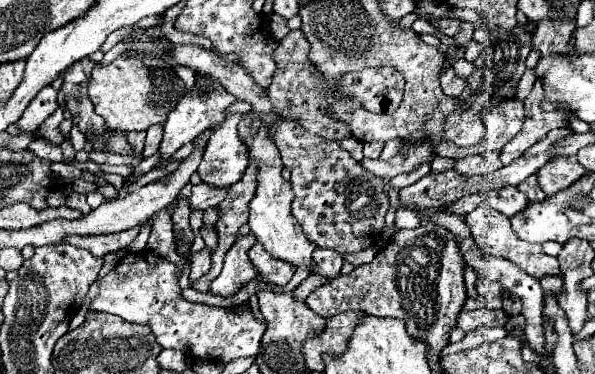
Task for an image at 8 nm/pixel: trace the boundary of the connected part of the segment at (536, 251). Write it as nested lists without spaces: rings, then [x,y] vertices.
[[[483,201],[469,215],[465,215],[465,223],[469,225],[471,235],[473,235],[473,239],[477,239],[477,243],[479,243],[479,247],[481,247],[483,253],[505,257],[505,259],[509,259],[511,263],[515,263],[517,267],[521,267],[527,275],[531,275],[535,279],[541,279],[543,275],[549,275],[549,273],[551,275],[559,275],[557,257],[545,255],[543,249],[541,249],[541,245],[531,245],[531,243],[523,243],[521,239],[515,239],[515,235],[511,231],[511,225],[509,225],[509,219],[505,215],[501,215],[499,211],[491,209],[487,205],[487,201]]]

